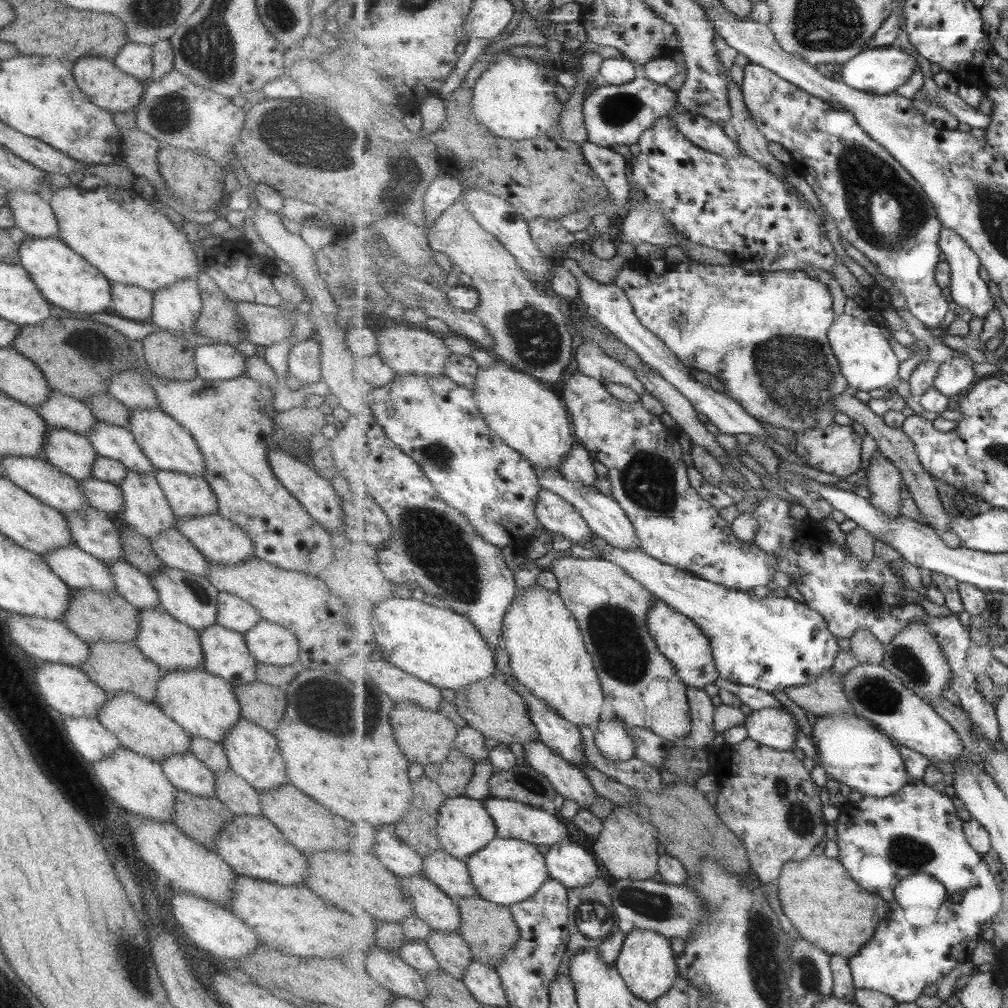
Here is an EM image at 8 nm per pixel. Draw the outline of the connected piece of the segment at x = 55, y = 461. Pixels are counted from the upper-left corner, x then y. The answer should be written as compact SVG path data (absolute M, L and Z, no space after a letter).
M48 426L48 428L45 428L43 439L45 439L45 442L43 442L43 448L41 448L41 456L47 462L76 481L91 477L91 464L98 454L95 453L95 449L91 447L91 442L85 435L72 430L65 430L65 428L57 428L57 426Z

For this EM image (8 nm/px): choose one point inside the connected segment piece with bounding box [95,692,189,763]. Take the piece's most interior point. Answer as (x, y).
(140, 726)

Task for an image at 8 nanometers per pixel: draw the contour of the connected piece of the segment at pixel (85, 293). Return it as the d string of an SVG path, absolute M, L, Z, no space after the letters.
M25 233L25 238L16 247L19 265L27 271L31 280L37 285L39 292L45 300L48 300L70 313L97 314L108 312L107 308L111 304L111 285L107 278L103 276L92 264L81 258L79 254L63 244L59 238L35 238Z

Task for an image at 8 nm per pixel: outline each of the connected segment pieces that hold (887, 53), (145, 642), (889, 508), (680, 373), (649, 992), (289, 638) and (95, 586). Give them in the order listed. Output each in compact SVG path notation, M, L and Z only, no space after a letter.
M897 44L889 47L865 50L865 52L855 56L842 68L842 82L851 86L855 90L862 90L867 94L884 96L895 93L895 90L903 84L907 84L907 79L913 76L918 63L913 56L903 52Z
M160 606L139 607L139 632L133 643L141 654L154 662L162 672L202 668L203 652L199 645L198 631L175 620Z
M879 448L870 458L869 466L866 471L867 488L871 491L871 503L877 509L889 515L890 518L896 518L900 514L901 505L907 490L901 492L901 484L905 484L902 471L895 466L885 454L882 454Z
M563 258L560 265L573 272L573 275L579 280L579 298L586 305L586 312L614 334L621 343L625 343L631 350L634 350L644 363L661 373L663 378L677 388L683 396L686 396L695 405L697 412L704 414L721 434L733 436L749 434L751 437L757 436L763 445L767 444L770 436L765 431L765 427L754 416L751 416L741 403L733 400L729 395L699 382L692 375L690 368L683 364L680 358L656 334L653 334L641 323L627 293L619 285L601 284L601 282L592 280L589 278L589 274L581 268L578 260L574 258Z
M633 929L627 934L616 966L630 990L654 1007L659 998L673 989L679 977L679 965L671 939L654 930Z
M262 619L243 633L248 652L257 662L285 666L297 662L298 642L289 629Z
M74 545L49 550L41 554L45 563L65 585L75 589L115 591L115 584L107 565Z

